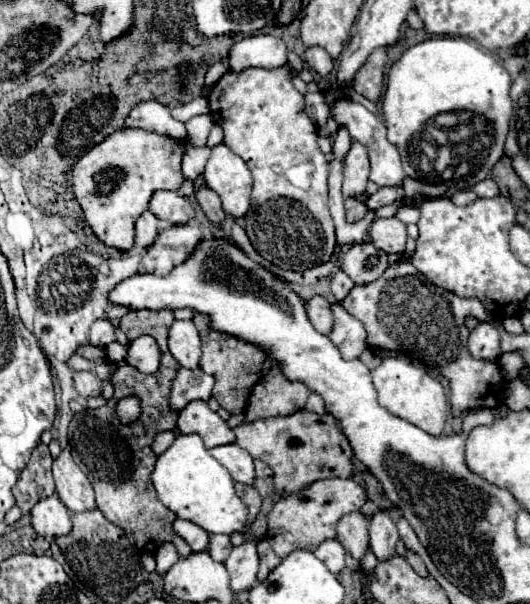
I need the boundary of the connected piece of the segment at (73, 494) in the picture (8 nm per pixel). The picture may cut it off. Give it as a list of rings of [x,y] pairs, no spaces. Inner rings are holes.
[[[63,448],[59,458],[53,462],[53,478],[61,502],[71,512],[85,512],[95,508],[93,486],[85,472],[75,464],[69,448]]]

